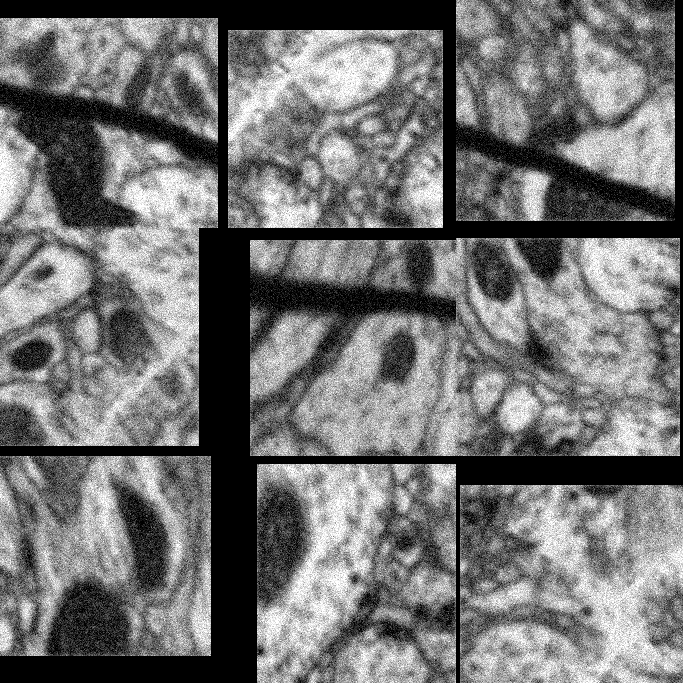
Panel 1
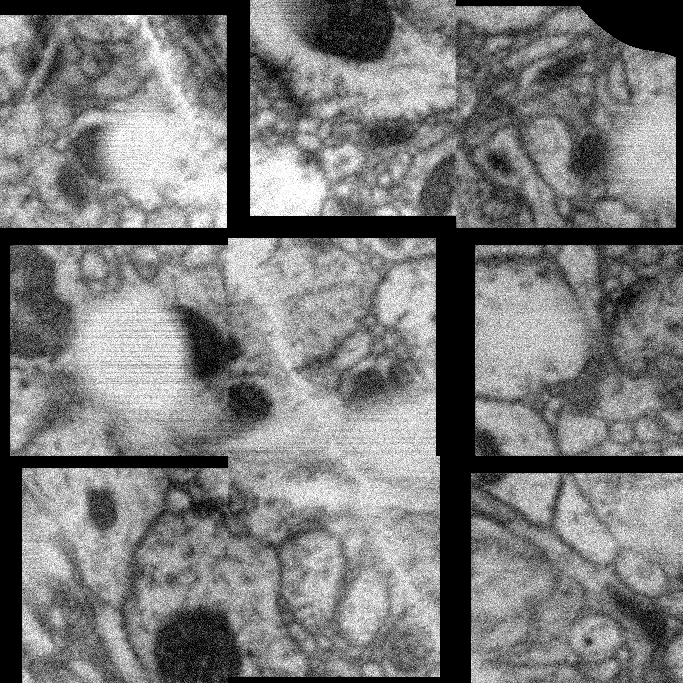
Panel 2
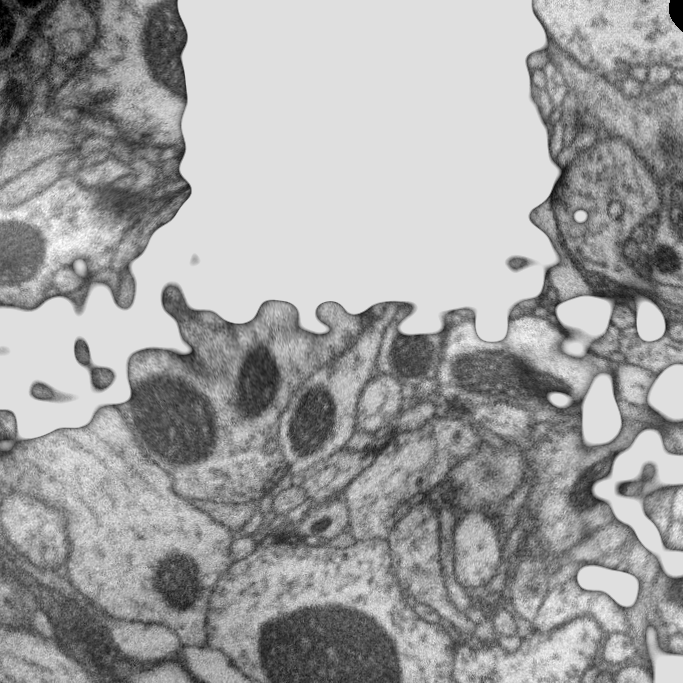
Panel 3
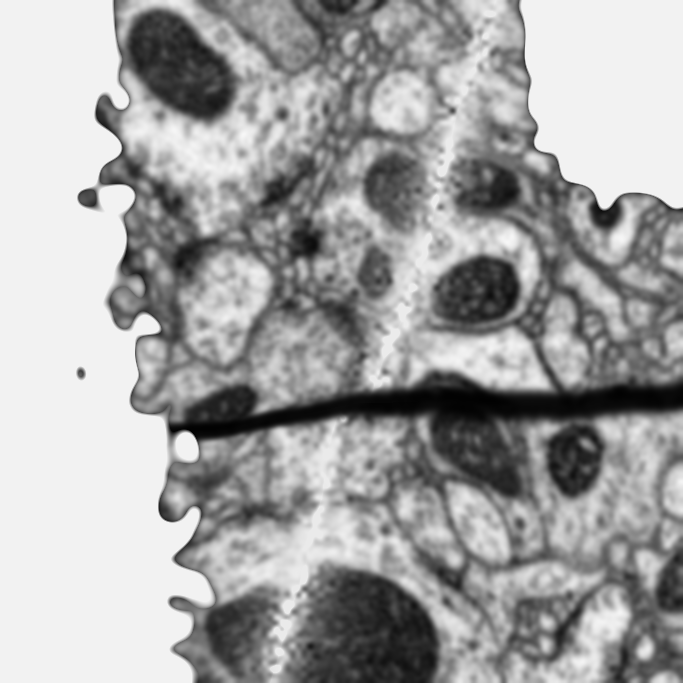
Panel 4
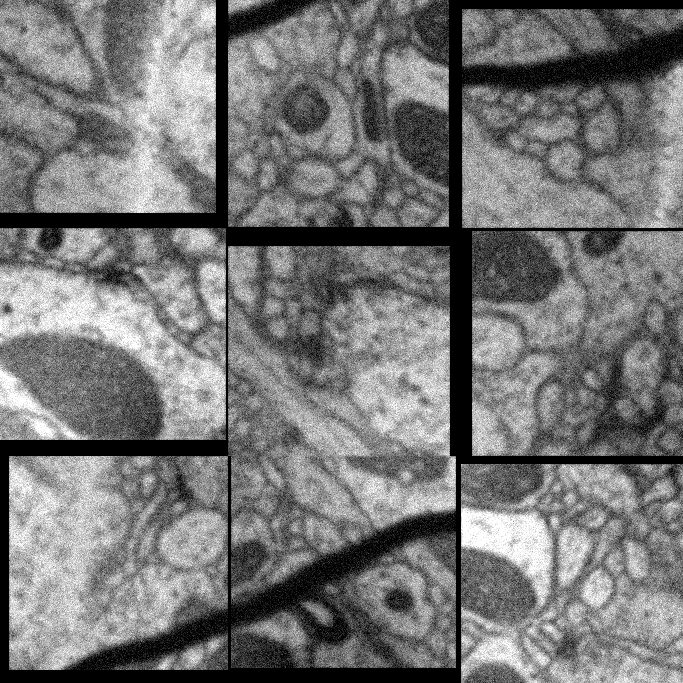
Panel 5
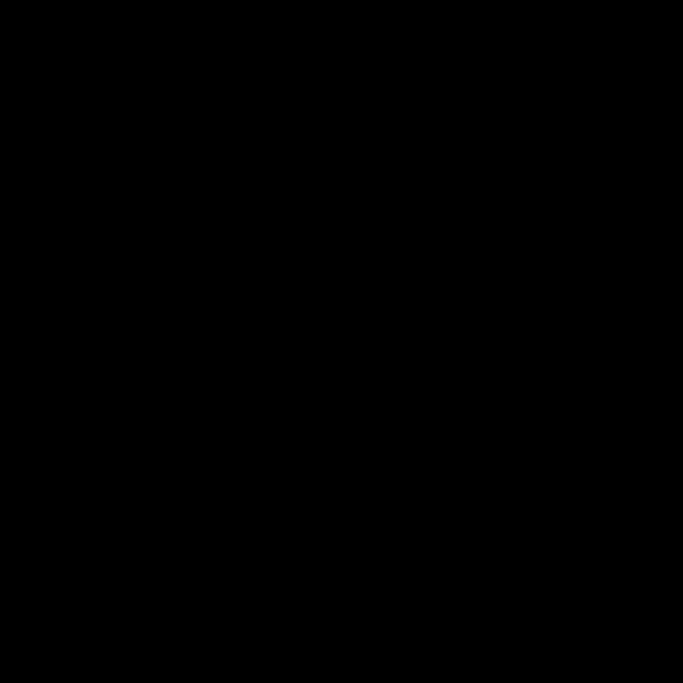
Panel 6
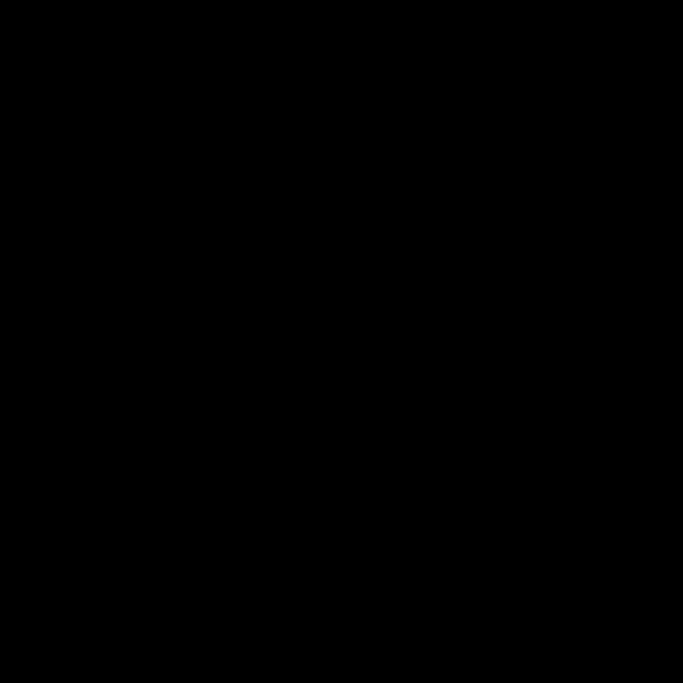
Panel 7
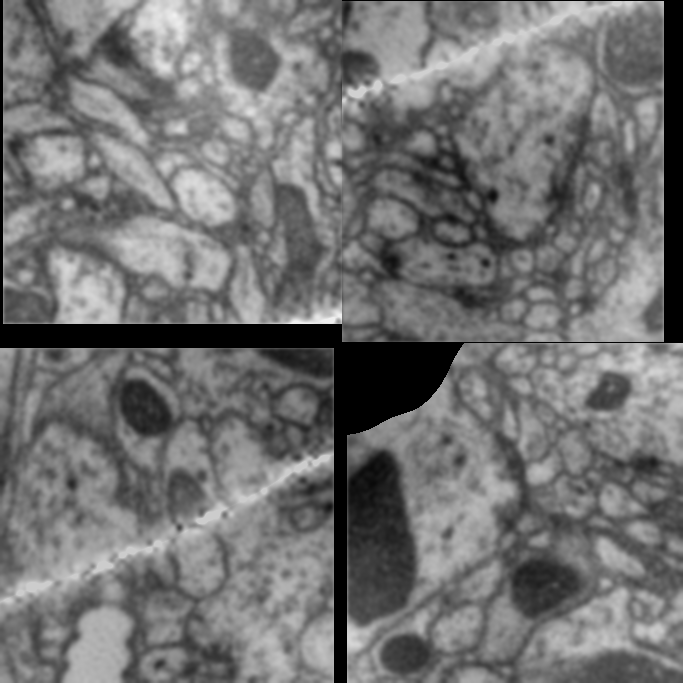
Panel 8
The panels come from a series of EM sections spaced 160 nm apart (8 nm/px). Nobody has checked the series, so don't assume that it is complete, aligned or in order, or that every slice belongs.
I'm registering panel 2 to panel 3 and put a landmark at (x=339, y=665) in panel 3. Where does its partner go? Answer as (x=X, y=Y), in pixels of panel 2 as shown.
(x=219, y=666)

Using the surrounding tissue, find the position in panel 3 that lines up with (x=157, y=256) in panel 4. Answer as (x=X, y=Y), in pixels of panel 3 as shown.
(x=154, y=204)

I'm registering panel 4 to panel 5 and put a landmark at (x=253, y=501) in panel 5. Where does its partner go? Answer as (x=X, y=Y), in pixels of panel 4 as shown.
(x=445, y=63)

